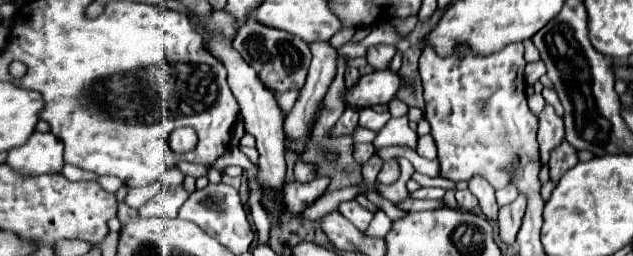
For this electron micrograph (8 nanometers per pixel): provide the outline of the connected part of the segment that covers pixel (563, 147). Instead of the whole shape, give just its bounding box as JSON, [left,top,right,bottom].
[549,139,579,183]

